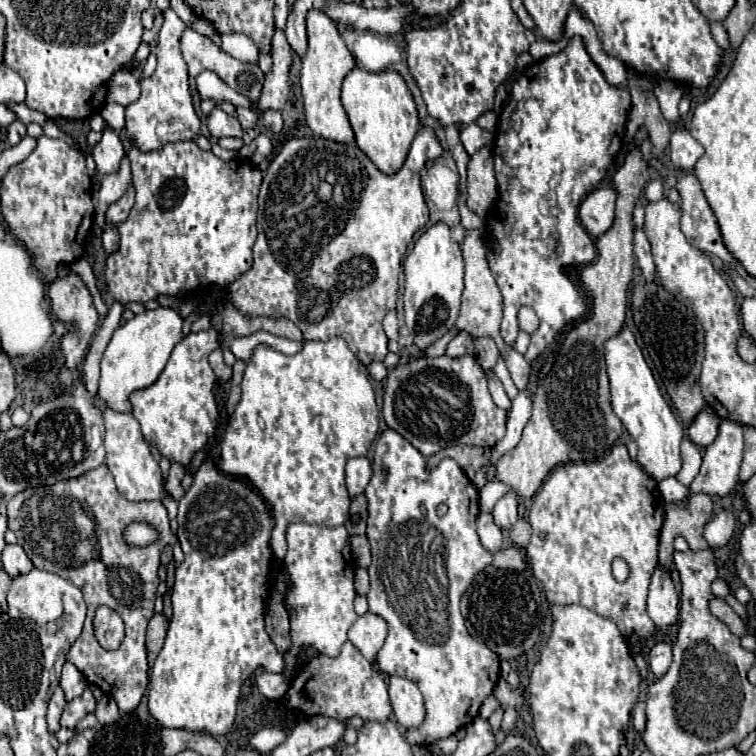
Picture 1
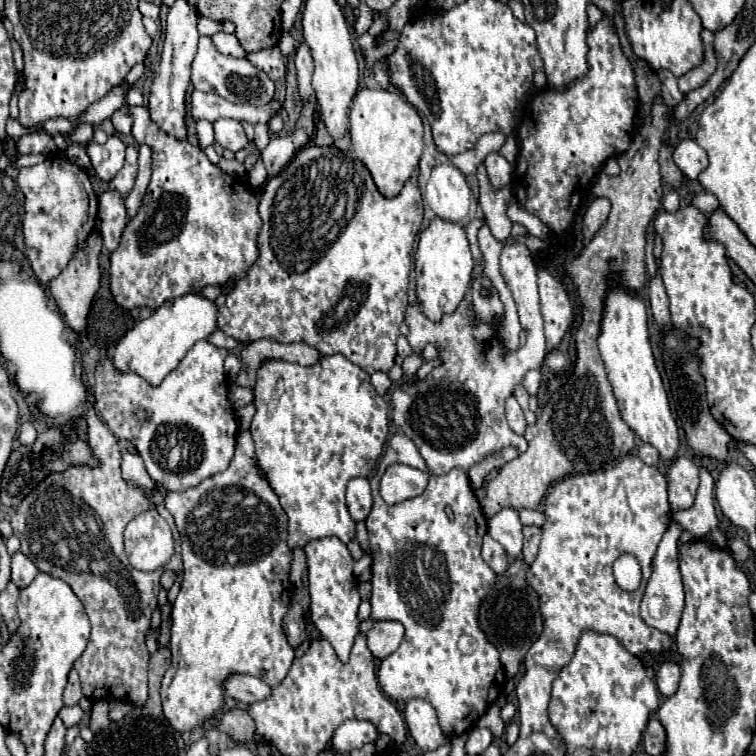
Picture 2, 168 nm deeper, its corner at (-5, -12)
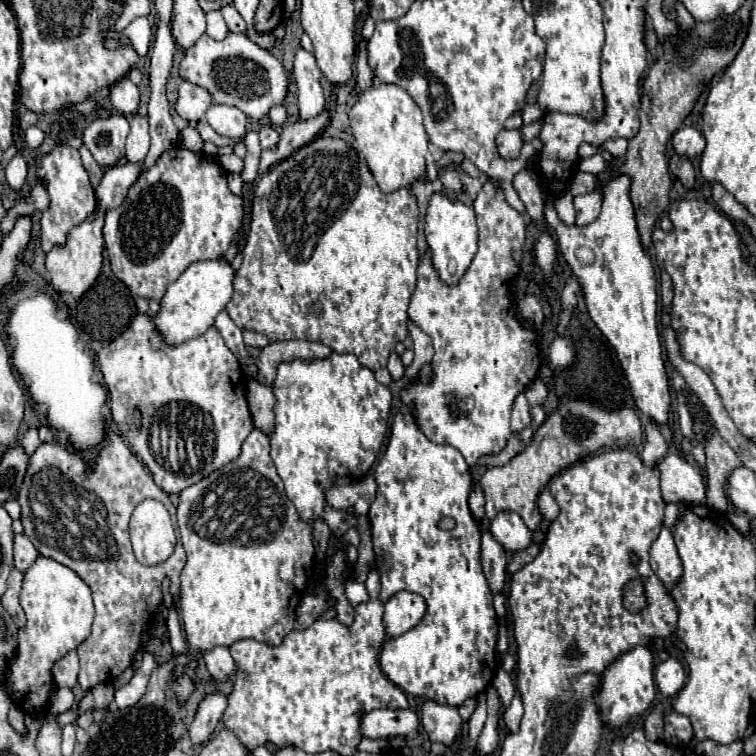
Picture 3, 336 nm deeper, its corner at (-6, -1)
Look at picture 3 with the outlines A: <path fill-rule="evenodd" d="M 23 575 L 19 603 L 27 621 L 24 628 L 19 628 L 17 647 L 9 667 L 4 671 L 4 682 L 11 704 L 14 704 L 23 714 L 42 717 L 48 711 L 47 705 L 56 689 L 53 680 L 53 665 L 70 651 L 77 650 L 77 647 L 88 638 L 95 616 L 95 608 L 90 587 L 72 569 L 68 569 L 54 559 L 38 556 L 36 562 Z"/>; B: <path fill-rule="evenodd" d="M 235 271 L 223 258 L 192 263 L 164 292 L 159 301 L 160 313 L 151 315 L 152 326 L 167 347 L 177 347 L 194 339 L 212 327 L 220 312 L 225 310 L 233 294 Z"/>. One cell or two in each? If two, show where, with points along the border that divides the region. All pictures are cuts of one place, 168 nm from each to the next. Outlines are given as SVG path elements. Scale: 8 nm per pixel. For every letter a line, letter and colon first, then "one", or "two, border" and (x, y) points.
A: one
B: one

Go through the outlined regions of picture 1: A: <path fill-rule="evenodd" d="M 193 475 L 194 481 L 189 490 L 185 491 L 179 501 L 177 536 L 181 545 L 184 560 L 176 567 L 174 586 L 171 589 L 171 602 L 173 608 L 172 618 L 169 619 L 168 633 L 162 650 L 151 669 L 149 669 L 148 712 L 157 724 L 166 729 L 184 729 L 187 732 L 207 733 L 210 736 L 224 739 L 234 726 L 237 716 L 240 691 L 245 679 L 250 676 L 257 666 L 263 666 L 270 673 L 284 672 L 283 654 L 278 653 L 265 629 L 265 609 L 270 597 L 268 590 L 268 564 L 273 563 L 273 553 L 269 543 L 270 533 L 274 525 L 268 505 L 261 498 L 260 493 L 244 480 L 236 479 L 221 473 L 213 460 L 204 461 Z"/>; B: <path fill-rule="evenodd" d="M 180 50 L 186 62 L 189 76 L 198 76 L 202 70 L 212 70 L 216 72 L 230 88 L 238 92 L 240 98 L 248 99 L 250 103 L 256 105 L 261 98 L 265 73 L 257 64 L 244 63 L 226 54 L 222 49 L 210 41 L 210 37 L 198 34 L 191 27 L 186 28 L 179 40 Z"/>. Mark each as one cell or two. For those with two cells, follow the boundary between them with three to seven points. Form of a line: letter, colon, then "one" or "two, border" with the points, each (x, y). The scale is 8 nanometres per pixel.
A: one
B: one

